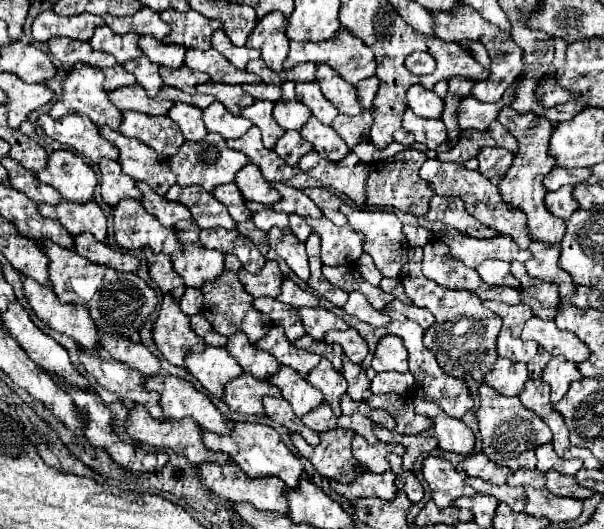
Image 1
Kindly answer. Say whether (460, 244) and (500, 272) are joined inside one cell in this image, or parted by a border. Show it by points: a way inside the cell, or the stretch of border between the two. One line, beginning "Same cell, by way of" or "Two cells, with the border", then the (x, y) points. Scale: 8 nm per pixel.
Two cells, with the border (475, 269), (477, 266), (480, 266), (480, 263), (483, 263), (485, 260), (502, 260), (511, 264)

